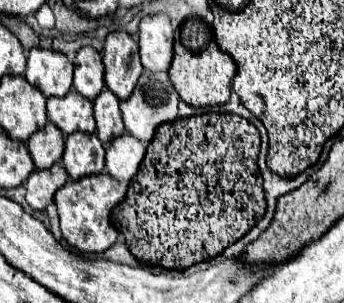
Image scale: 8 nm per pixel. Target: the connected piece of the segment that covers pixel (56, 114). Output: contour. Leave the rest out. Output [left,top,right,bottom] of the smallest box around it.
[47,89,95,135]

